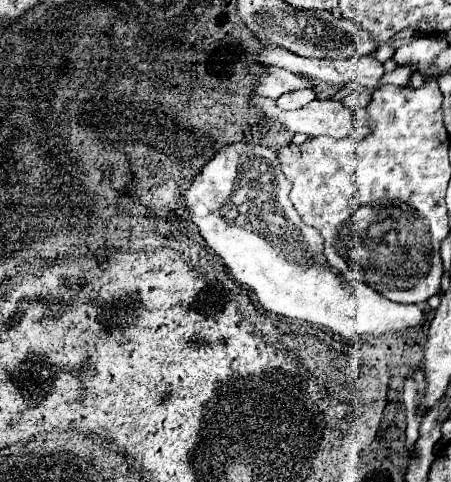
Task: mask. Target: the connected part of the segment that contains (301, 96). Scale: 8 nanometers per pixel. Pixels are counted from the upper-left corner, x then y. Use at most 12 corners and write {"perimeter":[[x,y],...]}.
{"perimeter":[[298,89],[276,99],[282,109],[304,107],[316,95],[312,89]]}

